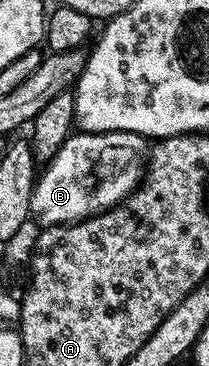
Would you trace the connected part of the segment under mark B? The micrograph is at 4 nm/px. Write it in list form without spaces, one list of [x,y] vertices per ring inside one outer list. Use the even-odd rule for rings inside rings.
[[[78,132],[72,134],[64,142],[64,146],[60,146],[60,150],[56,154],[56,158],[52,158],[49,164],[41,169],[40,175],[34,182],[34,193],[30,199],[30,214],[36,221],[39,220],[39,225],[53,226],[56,224],[66,224],[66,218],[77,218],[78,214],[82,214],[86,210],[84,202],[88,198],[86,190],[88,190],[88,170],[92,168],[92,164],[100,164],[98,170],[102,170],[102,162],[104,166],[110,164],[110,168],[106,168],[108,172],[114,170],[114,162],[116,162],[116,170],[130,170],[130,166],[134,168],[134,162],[144,162],[138,154],[138,148],[148,148],[147,137],[138,136],[134,132]]]

